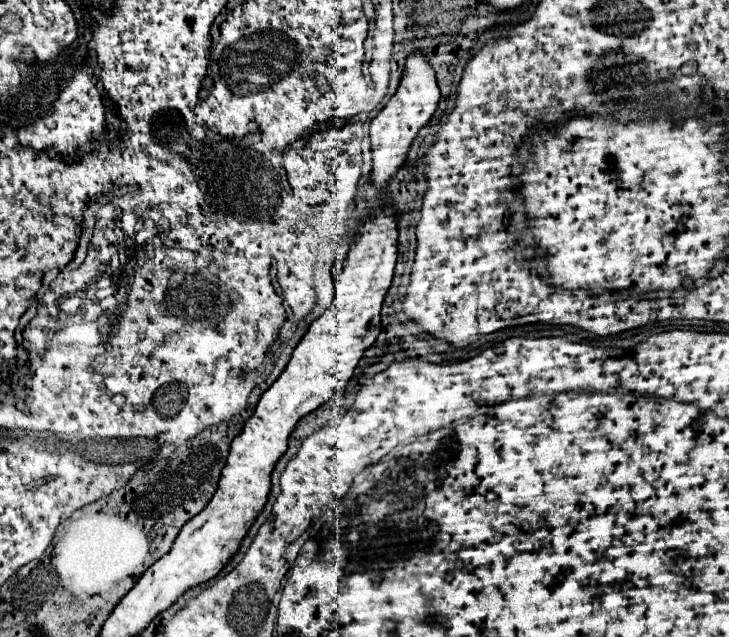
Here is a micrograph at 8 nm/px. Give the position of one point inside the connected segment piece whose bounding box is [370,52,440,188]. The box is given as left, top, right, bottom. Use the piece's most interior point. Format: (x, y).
(392, 131)

